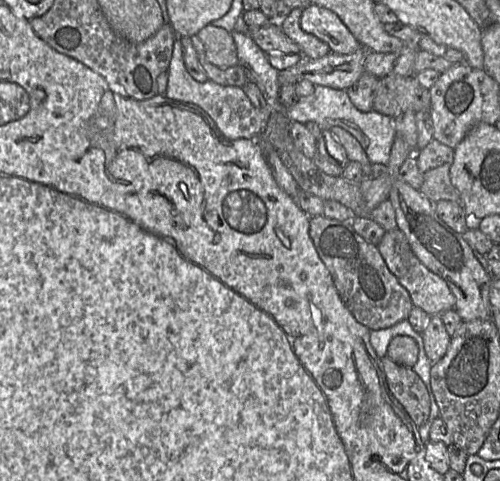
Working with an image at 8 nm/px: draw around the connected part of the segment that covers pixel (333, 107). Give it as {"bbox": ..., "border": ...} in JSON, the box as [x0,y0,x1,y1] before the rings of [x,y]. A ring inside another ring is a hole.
{"bbox":[286,85,396,165],"border":[[[316,85],[311,95],[299,98],[297,103],[286,109],[286,112],[291,121],[303,124],[313,121],[323,129],[330,129],[333,126],[344,128],[358,140],[372,164],[387,165],[396,136],[393,118],[374,110],[367,112],[359,110],[351,102],[346,90]]]}

